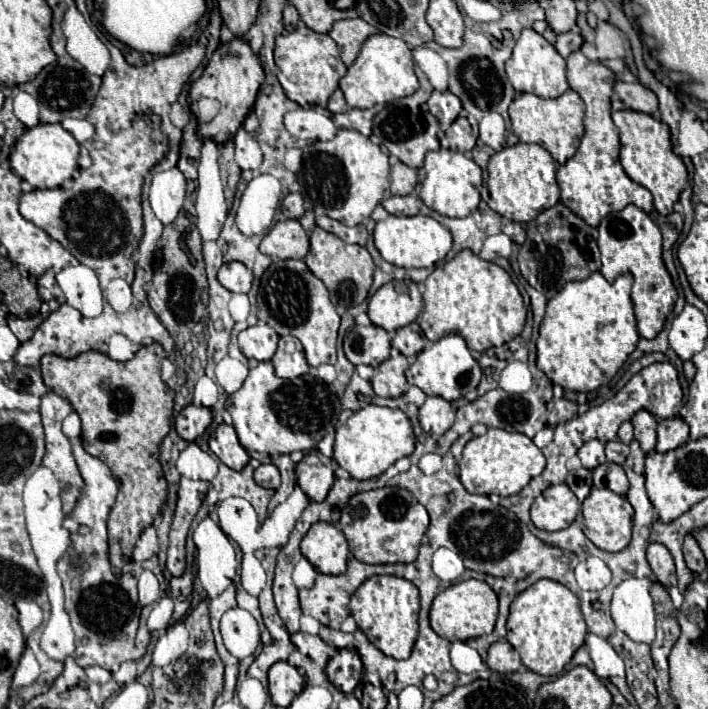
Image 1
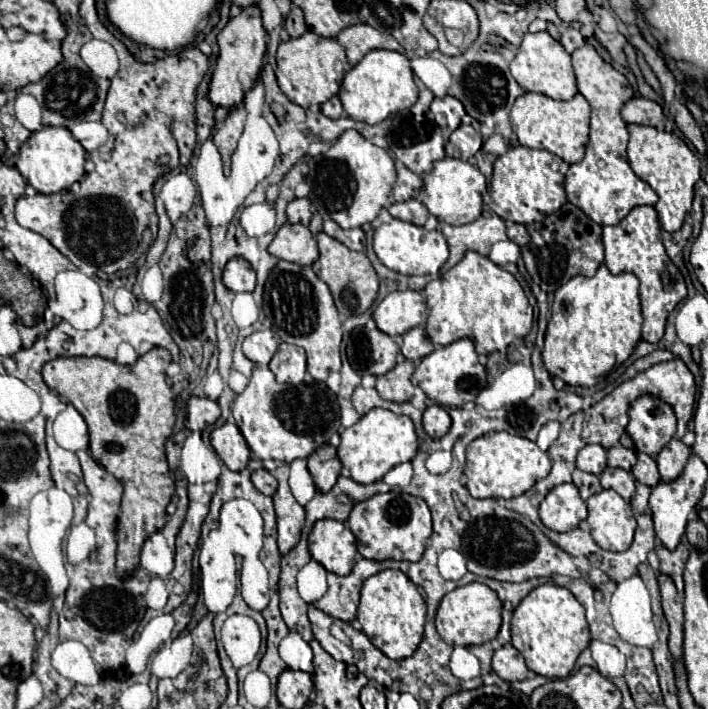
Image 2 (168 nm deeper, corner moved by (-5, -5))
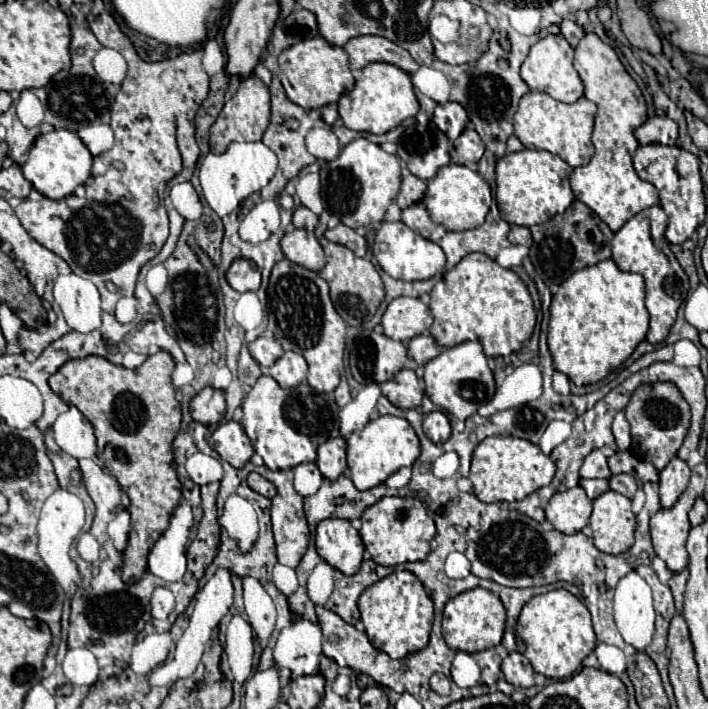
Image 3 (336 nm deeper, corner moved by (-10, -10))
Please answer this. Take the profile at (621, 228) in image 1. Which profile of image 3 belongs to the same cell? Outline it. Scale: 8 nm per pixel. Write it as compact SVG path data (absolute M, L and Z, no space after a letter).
M660 206L646 208L630 218L612 238L612 260L622 272L642 274L646 280L646 308L650 312L650 330L646 340L650 344L660 344L666 340L672 324L676 322L676 312L680 304L690 294L690 280L674 258L668 240L664 236L668 216Z

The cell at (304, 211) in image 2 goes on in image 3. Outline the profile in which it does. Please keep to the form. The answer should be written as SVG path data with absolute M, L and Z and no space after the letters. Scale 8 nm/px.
M298 206L294 210L294 218L292 218L292 224L296 228L302 228L302 230L314 230L316 224L318 224L318 216L314 212L310 212L306 206Z

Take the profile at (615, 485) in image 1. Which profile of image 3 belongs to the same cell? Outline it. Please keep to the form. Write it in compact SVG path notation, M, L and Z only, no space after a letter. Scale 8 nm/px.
M616 474L608 482L610 482L610 490L614 490L614 492L618 492L618 494L630 498L630 500L634 498L634 494L638 490L636 478L632 474Z

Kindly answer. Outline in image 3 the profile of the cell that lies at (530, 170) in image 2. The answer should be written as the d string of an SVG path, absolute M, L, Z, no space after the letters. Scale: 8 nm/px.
M522 150L506 154L496 164L496 202L500 216L508 224L534 226L562 214L574 200L570 190L572 168L556 154L546 150Z

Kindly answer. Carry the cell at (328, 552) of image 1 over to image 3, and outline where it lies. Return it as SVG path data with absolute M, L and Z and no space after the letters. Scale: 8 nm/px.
M328 518L316 528L316 550L332 568L350 576L360 570L364 556L364 542L348 520Z

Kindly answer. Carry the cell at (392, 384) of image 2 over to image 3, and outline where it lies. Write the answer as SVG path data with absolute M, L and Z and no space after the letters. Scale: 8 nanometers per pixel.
M408 368L400 370L390 382L382 382L380 388L382 394L398 408L418 408L424 398L424 390L420 388L416 372Z

